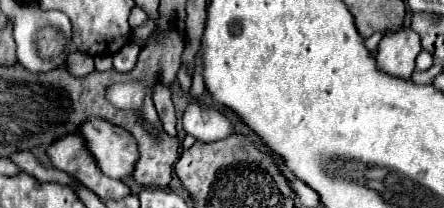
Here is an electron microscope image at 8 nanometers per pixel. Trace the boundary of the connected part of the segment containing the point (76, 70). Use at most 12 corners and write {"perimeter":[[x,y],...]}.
{"perimeter":[[83,52],[67,56],[71,76],[87,76],[93,72],[93,58]]}

